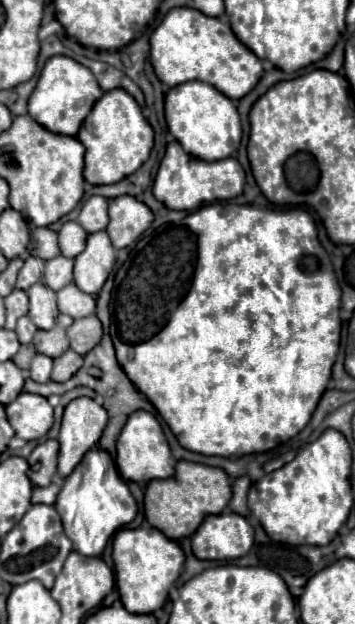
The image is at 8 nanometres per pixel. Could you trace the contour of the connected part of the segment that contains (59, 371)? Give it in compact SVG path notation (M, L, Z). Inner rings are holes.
M66 350L62 356L54 358L54 370L52 380L54 382L66 382L70 376L74 376L82 366L82 356L78 356L74 350Z

